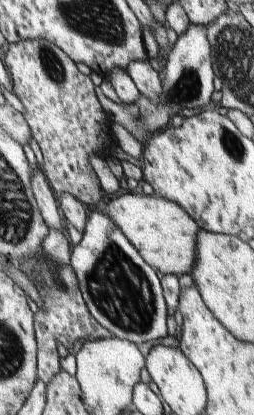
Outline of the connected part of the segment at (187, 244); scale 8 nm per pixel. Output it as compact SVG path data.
M123 190L107 205L106 215L122 231L151 268L161 274L190 274L194 268L198 224L178 204L147 196L139 191Z

